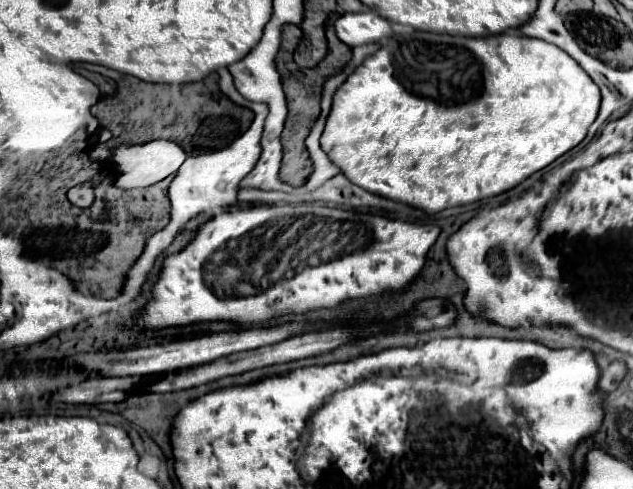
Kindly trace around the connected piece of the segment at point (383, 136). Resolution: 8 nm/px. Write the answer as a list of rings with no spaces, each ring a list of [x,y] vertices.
[[[412,31],[412,33],[396,33],[392,35],[376,53],[368,55],[362,65],[336,89],[332,97],[332,109],[326,117],[326,125],[320,137],[320,145],[330,161],[358,187],[368,189],[372,193],[380,193],[382,197],[402,201],[414,205],[426,213],[438,213],[448,207],[468,205],[486,197],[500,195],[520,181],[536,173],[538,169],[550,165],[562,153],[576,147],[588,131],[588,125],[596,119],[600,107],[600,91],[594,81],[584,73],[584,69],[568,57],[562,49],[542,39],[518,37],[512,33],[498,33],[490,37],[460,37],[446,33],[430,33],[430,31]]]

